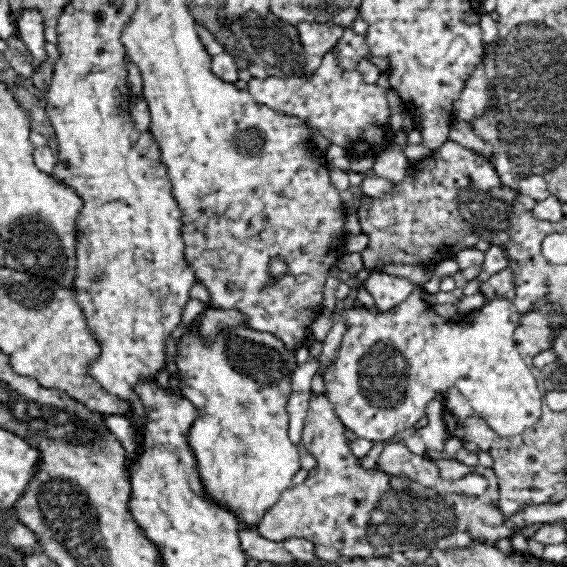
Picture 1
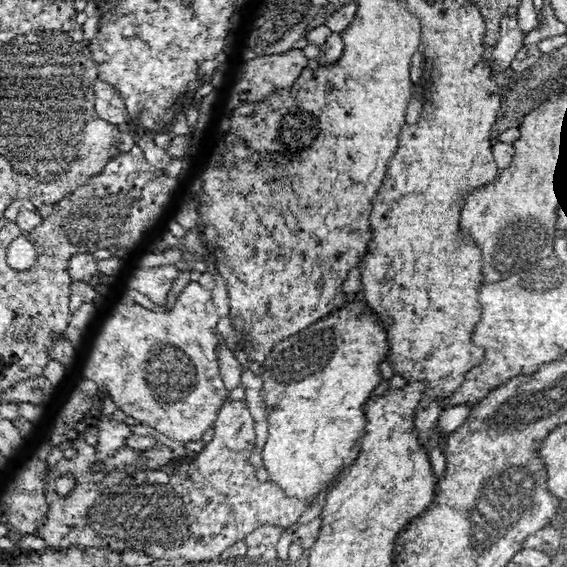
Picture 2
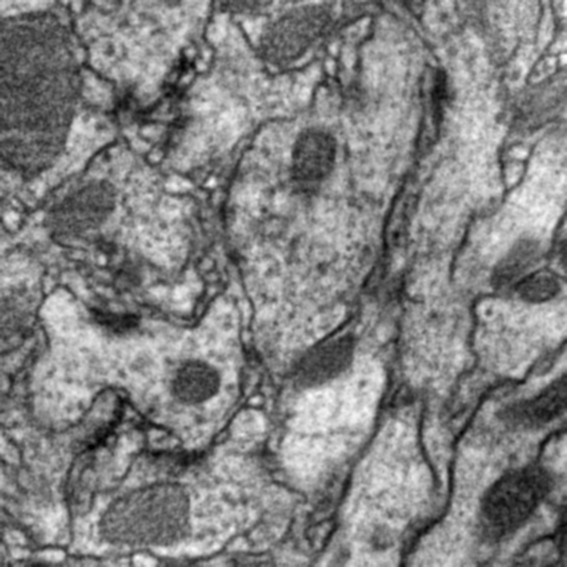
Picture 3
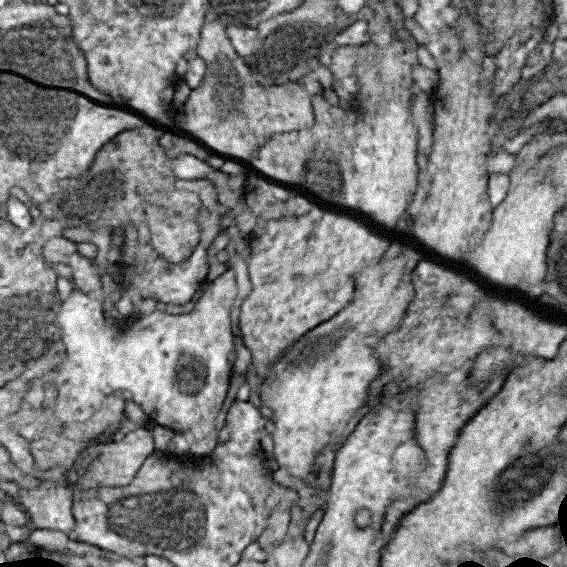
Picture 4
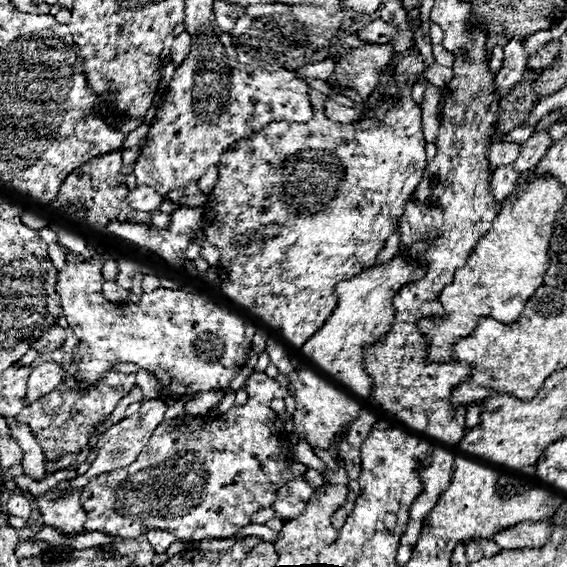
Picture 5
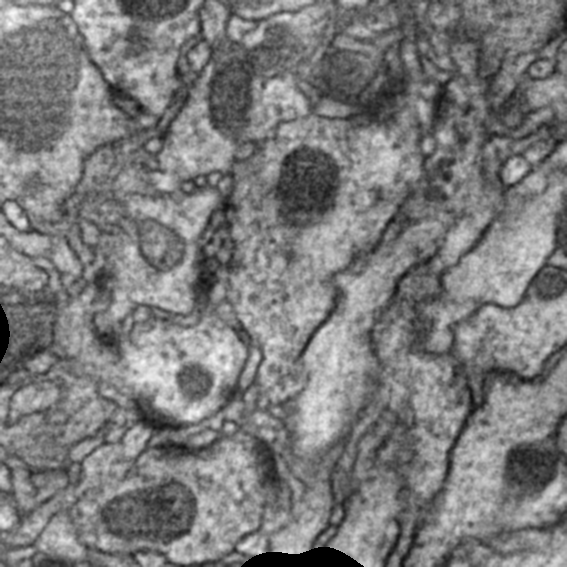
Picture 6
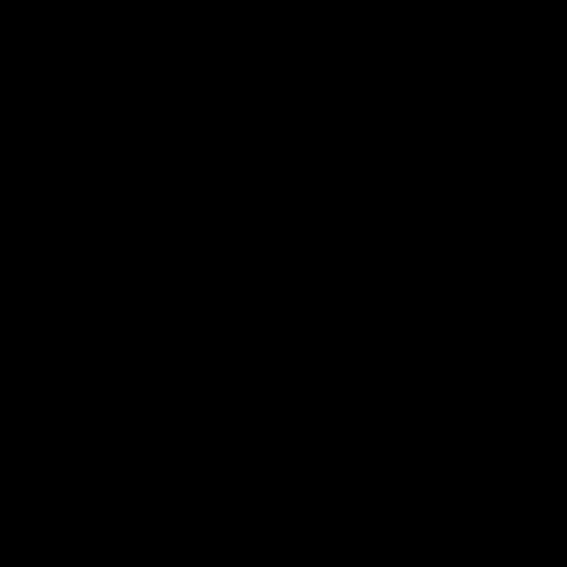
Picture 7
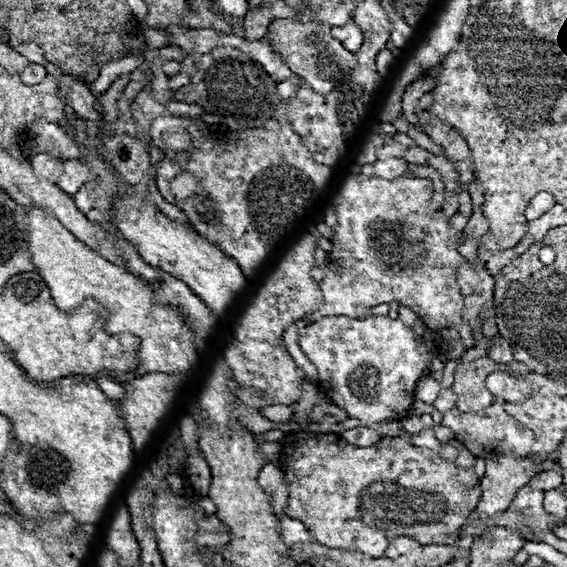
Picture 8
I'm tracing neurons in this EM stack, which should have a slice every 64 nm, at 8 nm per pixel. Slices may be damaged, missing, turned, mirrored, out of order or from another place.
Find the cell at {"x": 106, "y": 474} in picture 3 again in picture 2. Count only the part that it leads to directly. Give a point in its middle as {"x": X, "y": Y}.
{"x": 113, "y": 435}

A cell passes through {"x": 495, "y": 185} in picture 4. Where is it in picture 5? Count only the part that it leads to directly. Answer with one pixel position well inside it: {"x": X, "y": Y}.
{"x": 503, "y": 180}

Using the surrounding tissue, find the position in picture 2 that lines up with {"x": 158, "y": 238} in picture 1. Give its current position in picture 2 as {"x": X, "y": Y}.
{"x": 395, "y": 230}

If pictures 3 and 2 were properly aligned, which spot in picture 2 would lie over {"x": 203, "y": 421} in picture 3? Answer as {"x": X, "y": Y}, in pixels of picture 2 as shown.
{"x": 189, "y": 417}

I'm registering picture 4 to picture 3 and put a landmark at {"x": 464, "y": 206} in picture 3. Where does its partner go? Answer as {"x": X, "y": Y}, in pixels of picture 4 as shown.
{"x": 457, "y": 226}

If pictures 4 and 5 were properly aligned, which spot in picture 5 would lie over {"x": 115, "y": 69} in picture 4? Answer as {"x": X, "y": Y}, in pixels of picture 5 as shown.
{"x": 109, "y": 67}

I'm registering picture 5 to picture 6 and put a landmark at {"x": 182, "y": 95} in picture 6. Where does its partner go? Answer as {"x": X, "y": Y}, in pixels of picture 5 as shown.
{"x": 165, "y": 90}

